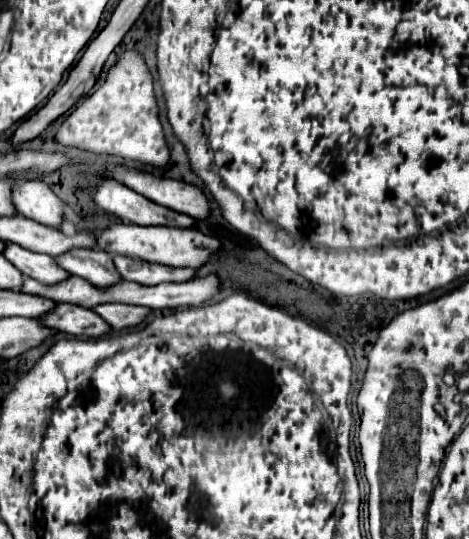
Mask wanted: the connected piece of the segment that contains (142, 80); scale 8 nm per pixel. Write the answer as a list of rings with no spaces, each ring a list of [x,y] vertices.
[[[126,50],[108,70],[106,82],[88,98],[84,98],[72,114],[66,116],[54,140],[62,146],[80,148],[98,156],[118,156],[138,160],[154,168],[164,168],[170,162],[170,150],[164,140],[164,130],[158,118],[158,104],[152,86],[152,74],[146,60],[136,50]]]

